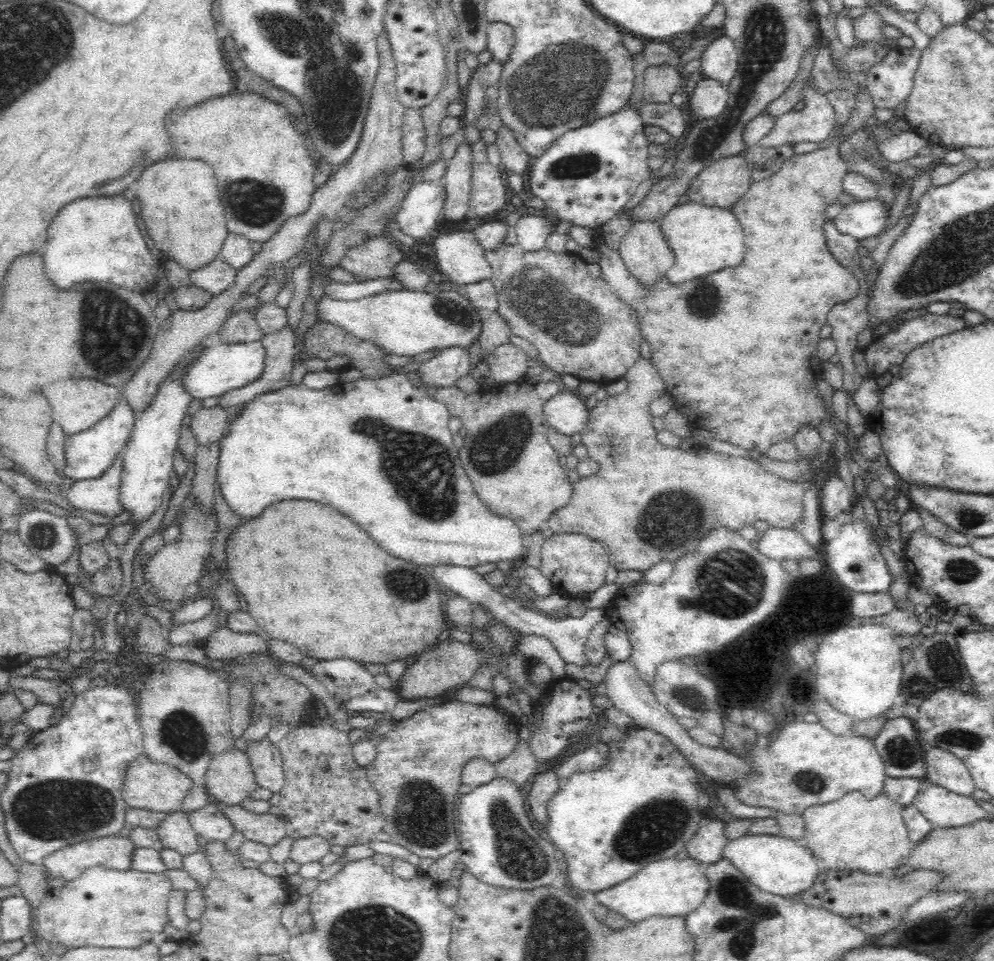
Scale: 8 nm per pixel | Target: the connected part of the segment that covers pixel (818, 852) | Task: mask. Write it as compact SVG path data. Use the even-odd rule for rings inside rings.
M887 776L884 779L883 791L872 800L868 800L861 792L850 791L836 802L808 807L802 814L805 820L805 830L801 843L812 851L814 858L821 863L821 867L827 870L848 869L880 875L904 866L912 854L914 845L908 836L901 812L904 806L912 804L923 785L924 781L919 778Z

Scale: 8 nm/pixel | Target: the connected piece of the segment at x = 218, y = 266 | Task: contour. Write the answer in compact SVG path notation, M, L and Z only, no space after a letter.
M219 257L212 259L202 268L191 270L189 279L192 285L205 290L207 293L217 295L226 290L234 282L238 269L232 268Z

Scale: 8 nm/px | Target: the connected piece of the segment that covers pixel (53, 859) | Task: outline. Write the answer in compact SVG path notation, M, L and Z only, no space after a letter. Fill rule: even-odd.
M120 834L106 836L95 840L86 840L76 844L71 844L48 854L42 860L46 872L52 878L61 878L62 880L74 880L79 877L87 868L95 866L105 866L116 870L130 870L131 856L136 848L130 838L123 838Z

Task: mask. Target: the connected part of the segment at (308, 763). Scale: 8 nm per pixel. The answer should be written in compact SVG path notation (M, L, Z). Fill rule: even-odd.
M313 718L313 720L300 727L295 727L286 734L286 736L278 743L279 751L283 758L283 773L285 774L284 784L279 794L279 813L277 814L282 822L284 822L285 829L287 830L287 837L291 839L309 838L310 836L320 836L328 841L328 844L338 844L338 846L352 846L354 844L369 844L376 835L383 832L386 819L380 812L380 795L372 788L370 781L368 781L368 773L366 767L358 765L354 758L353 745L348 739L348 733L340 731L332 727L330 721L327 719Z

